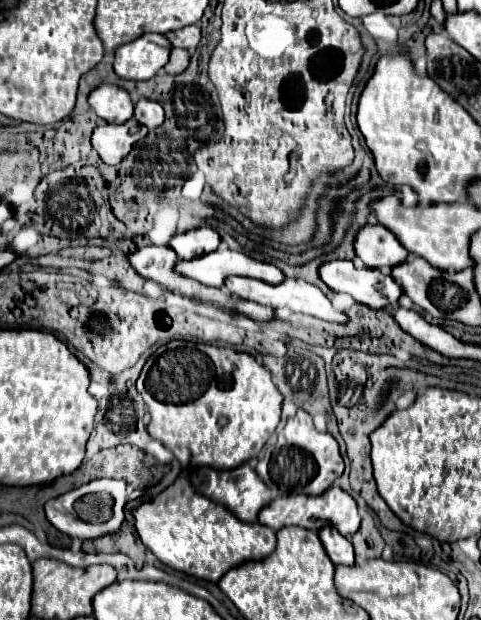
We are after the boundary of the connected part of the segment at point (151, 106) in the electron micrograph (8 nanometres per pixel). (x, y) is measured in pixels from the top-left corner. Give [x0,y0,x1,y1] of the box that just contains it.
[134,98,164,128]

